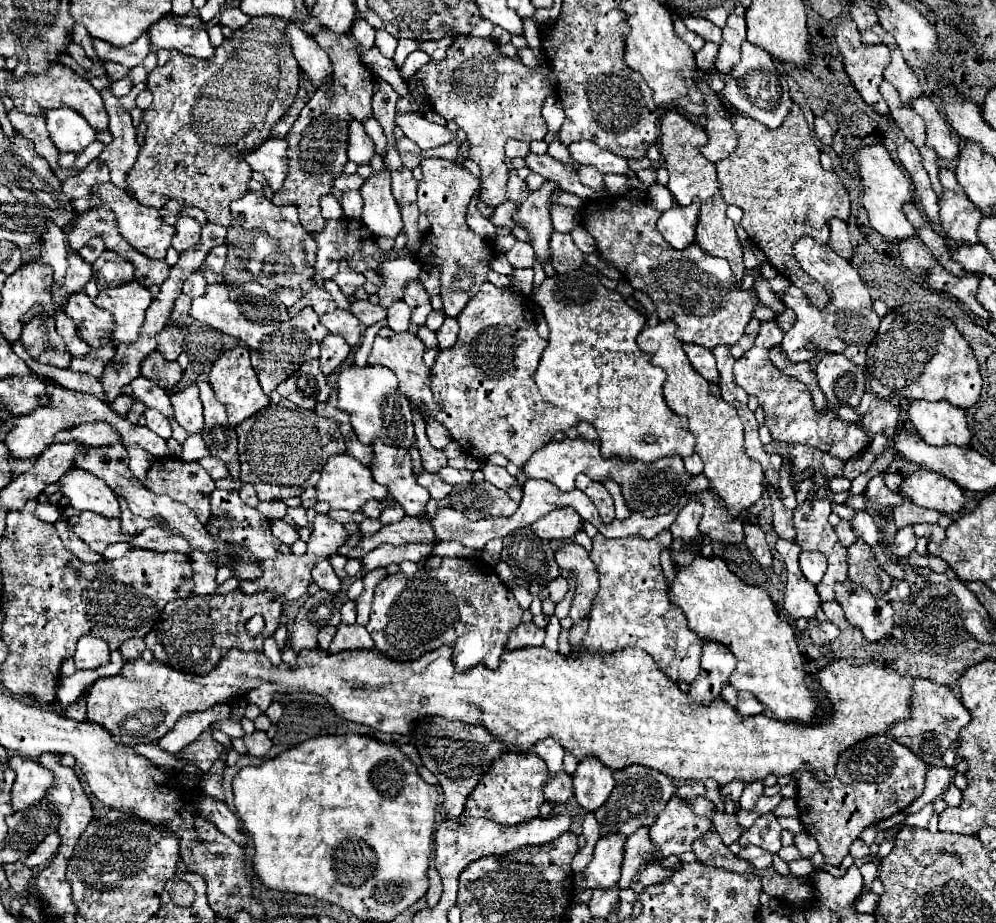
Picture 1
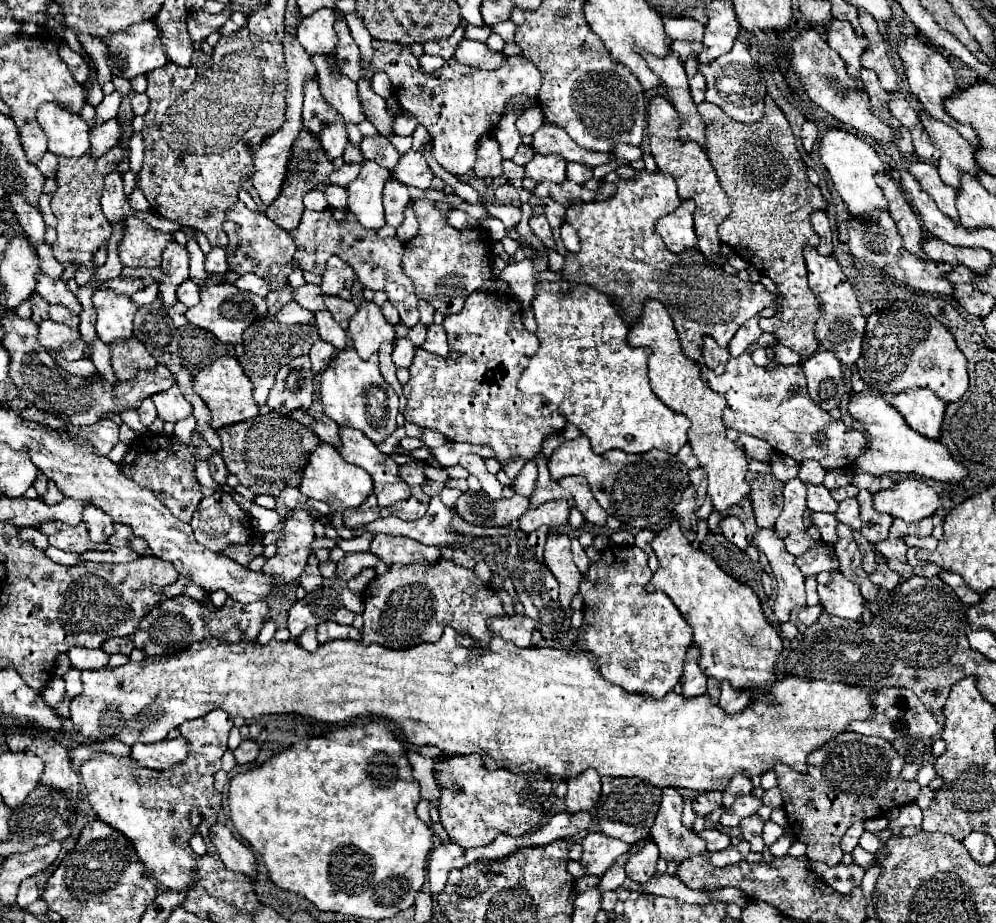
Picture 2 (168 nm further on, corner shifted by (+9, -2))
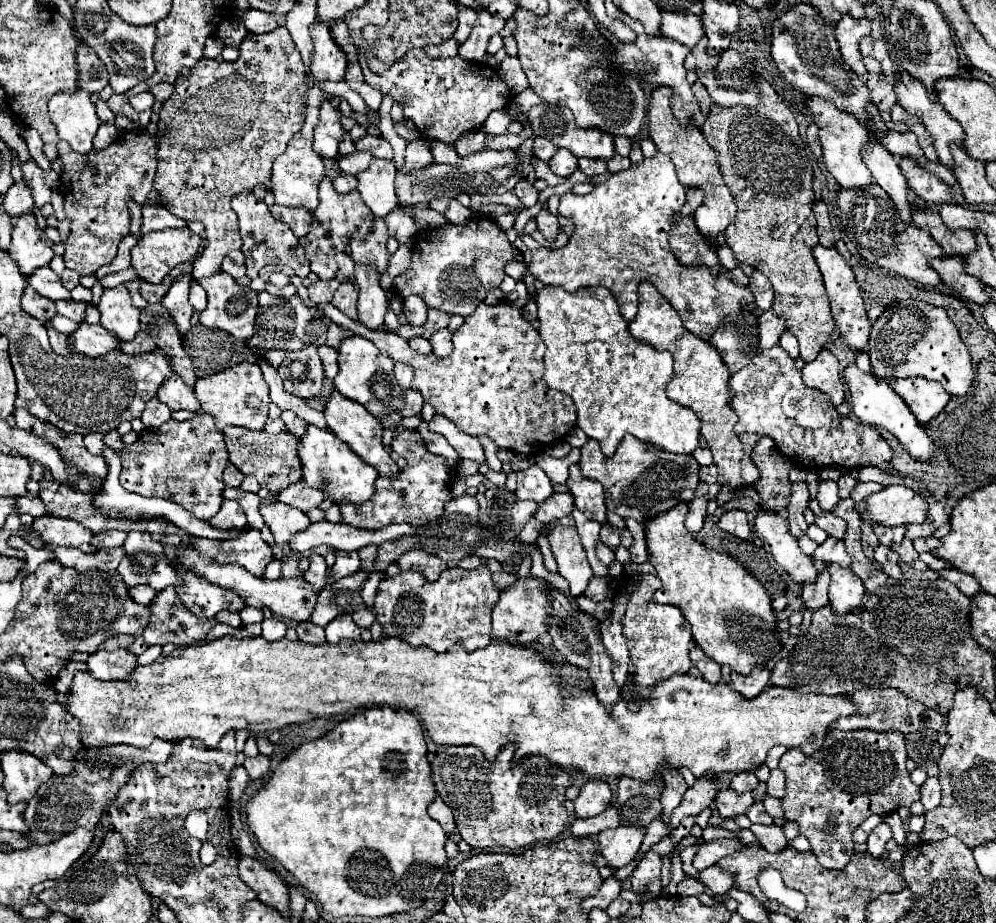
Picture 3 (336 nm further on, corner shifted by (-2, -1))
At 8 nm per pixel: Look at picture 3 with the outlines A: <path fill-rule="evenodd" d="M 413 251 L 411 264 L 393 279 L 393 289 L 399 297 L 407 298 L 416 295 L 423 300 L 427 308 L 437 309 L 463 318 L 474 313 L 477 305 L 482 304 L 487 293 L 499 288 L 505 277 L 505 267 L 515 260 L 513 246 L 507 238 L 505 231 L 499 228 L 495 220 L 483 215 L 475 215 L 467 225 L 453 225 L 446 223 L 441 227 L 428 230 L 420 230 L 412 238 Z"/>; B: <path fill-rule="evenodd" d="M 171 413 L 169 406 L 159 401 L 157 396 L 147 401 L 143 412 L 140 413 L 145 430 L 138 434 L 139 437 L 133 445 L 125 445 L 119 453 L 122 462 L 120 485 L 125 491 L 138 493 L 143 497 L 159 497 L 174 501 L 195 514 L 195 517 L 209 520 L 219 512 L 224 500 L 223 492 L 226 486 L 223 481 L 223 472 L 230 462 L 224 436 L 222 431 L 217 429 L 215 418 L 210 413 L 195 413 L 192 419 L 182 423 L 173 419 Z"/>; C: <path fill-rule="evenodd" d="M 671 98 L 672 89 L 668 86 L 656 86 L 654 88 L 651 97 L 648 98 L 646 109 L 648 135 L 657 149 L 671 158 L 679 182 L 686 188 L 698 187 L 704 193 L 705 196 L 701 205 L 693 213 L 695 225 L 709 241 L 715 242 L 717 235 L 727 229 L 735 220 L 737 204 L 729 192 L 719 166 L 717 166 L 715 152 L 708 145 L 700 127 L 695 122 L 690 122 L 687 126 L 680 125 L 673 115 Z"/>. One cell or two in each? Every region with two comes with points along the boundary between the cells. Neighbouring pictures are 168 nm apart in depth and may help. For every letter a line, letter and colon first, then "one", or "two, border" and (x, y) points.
A: one
B: two, border (172, 418), (156, 428), (146, 428)
C: one

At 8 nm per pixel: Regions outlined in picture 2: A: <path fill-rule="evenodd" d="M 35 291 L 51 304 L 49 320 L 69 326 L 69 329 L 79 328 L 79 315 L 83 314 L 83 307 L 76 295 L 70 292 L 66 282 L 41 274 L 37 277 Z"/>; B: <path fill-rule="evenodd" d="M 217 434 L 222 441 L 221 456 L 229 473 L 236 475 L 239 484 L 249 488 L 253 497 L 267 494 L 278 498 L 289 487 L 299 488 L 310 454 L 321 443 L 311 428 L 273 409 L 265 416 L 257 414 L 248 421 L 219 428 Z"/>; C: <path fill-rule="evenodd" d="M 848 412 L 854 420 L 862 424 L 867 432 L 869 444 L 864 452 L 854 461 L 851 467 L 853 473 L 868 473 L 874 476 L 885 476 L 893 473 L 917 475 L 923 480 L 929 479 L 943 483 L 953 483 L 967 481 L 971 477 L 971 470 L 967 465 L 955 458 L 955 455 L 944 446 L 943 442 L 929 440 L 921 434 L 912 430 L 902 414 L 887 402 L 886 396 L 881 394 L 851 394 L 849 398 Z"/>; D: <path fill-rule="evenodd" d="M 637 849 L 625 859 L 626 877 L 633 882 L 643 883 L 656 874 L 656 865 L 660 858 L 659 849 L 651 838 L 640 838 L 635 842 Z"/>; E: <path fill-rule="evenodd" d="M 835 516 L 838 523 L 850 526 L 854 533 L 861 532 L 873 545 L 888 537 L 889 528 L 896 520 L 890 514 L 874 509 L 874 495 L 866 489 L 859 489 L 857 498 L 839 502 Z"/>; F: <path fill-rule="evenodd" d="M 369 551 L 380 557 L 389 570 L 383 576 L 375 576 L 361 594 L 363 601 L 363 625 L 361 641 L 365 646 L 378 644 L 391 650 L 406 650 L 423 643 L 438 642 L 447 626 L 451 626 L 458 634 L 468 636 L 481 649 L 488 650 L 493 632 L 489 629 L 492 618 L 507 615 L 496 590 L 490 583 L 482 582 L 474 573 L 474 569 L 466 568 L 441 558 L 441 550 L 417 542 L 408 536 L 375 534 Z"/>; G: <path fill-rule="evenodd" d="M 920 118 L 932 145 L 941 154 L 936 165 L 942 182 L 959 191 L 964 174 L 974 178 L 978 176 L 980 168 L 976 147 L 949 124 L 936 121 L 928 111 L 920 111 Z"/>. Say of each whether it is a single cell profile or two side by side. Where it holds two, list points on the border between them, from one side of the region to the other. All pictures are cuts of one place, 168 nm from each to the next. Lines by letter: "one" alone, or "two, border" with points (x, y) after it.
A: two, border (51, 305), (62, 305), (78, 315)
B: one
C: one
D: one
E: two, border (857, 498), (858, 514), (861, 522), (860, 531)
F: two, border (441, 559), (437, 559), (430, 564), (419, 562), (409, 564), (393, 563), (390, 565)
G: one

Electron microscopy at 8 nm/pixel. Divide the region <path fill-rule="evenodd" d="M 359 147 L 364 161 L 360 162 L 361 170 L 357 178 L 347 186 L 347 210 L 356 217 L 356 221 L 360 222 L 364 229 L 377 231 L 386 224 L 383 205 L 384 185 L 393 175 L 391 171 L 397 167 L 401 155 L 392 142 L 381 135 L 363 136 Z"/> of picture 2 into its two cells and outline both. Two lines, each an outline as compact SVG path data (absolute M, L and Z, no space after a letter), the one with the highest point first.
M381 135L373 137L363 136L359 147L365 160L377 162L378 165L386 168L388 171L395 170L401 156L392 145L392 142Z
M372 160L360 163L360 173L347 186L347 210L364 229L377 231L386 224L383 189L393 174Z

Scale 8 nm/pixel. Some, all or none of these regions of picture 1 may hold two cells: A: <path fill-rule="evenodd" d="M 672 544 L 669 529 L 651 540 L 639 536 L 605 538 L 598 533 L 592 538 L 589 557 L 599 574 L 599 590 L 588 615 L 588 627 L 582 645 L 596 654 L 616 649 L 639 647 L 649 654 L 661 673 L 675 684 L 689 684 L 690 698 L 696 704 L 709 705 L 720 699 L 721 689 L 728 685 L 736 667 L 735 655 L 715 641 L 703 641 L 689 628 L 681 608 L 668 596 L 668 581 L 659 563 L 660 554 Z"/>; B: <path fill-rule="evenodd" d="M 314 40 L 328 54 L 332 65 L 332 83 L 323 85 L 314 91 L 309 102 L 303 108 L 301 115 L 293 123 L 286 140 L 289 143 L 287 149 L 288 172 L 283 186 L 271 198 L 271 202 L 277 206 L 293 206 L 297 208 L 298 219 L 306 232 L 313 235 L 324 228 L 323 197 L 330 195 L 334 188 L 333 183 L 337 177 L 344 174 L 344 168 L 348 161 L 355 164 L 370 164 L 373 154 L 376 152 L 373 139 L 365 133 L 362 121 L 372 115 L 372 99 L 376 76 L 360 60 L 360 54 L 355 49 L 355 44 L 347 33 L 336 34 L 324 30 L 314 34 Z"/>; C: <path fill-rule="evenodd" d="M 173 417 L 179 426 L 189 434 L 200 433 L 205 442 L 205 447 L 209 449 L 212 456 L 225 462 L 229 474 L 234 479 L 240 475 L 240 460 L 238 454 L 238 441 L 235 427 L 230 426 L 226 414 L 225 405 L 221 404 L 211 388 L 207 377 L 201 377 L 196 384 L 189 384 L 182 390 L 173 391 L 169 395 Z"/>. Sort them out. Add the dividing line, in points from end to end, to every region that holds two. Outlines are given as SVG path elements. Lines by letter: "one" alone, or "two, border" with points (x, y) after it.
A: two, border (704, 641), (699, 657), (699, 670), (689, 684)
B: two, border (361, 122), (355, 119), (348, 123), (345, 149), (348, 160)
C: two, border (195, 385), (198, 387), (198, 397), (203, 409), (203, 426), (200, 433)

